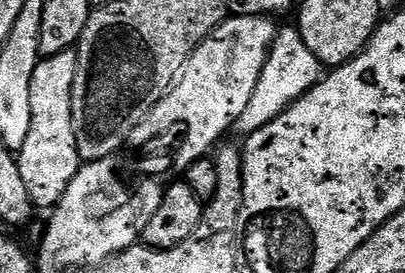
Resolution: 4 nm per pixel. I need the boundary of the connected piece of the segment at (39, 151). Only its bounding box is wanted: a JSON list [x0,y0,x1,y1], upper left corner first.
[16,49,80,211]

